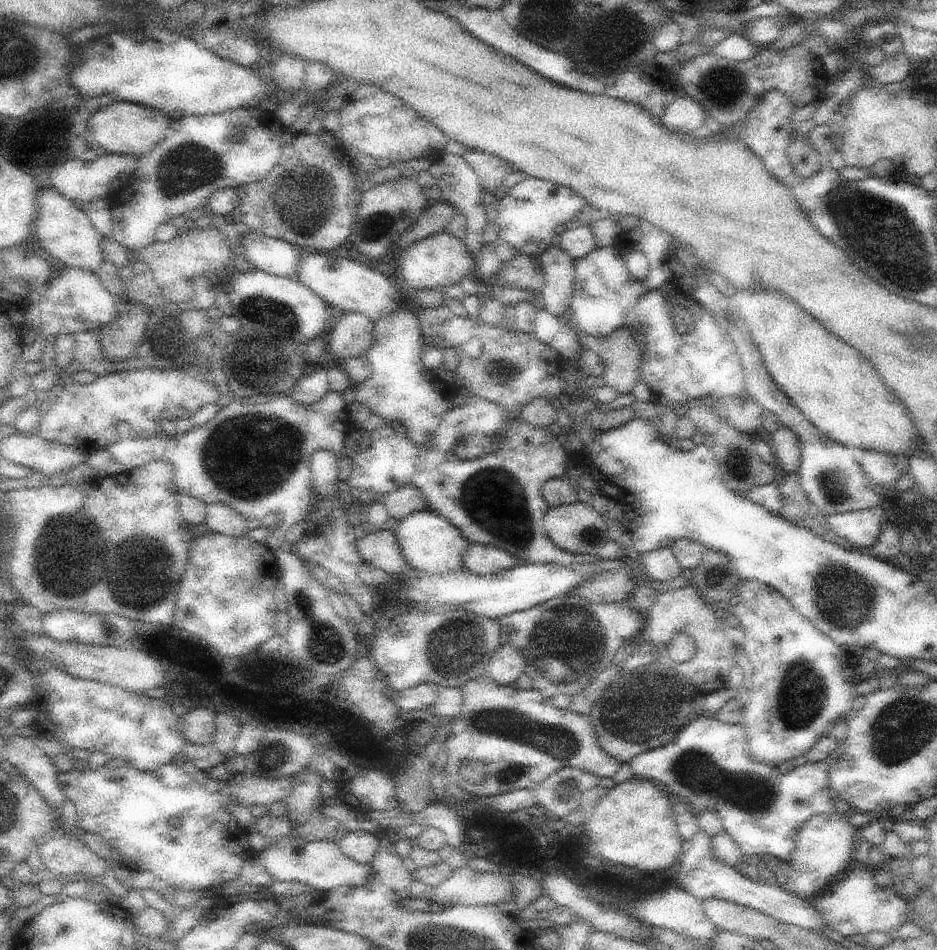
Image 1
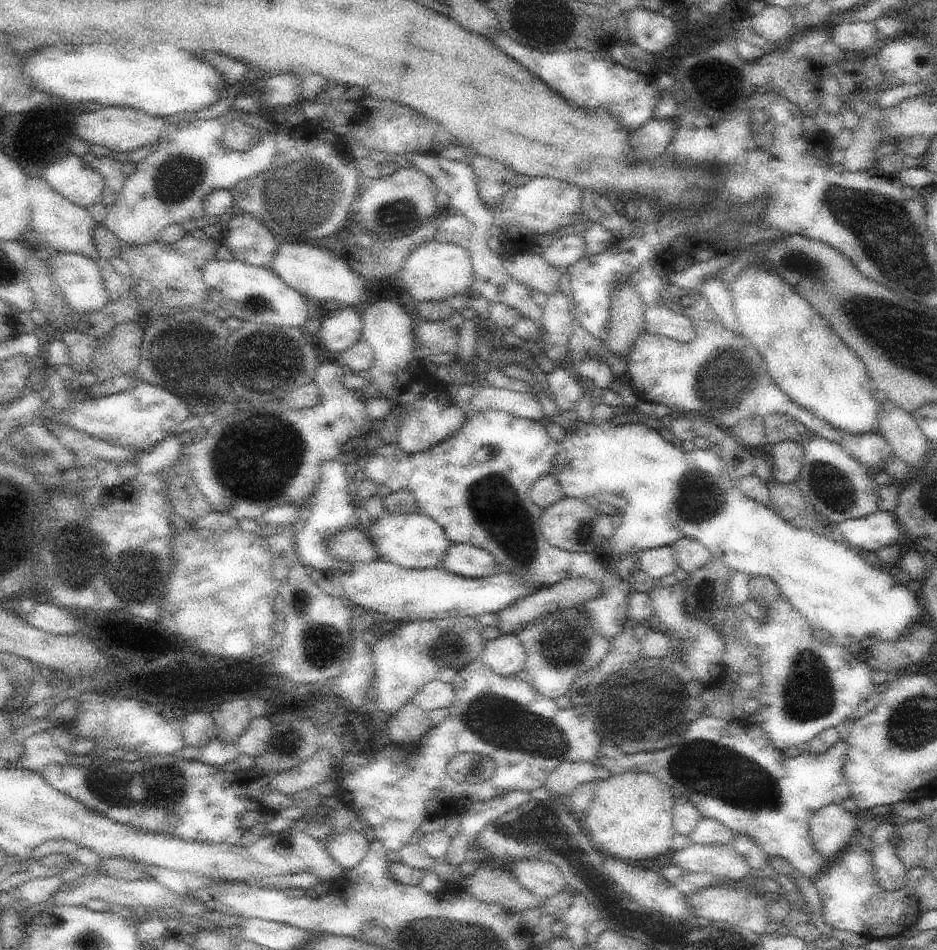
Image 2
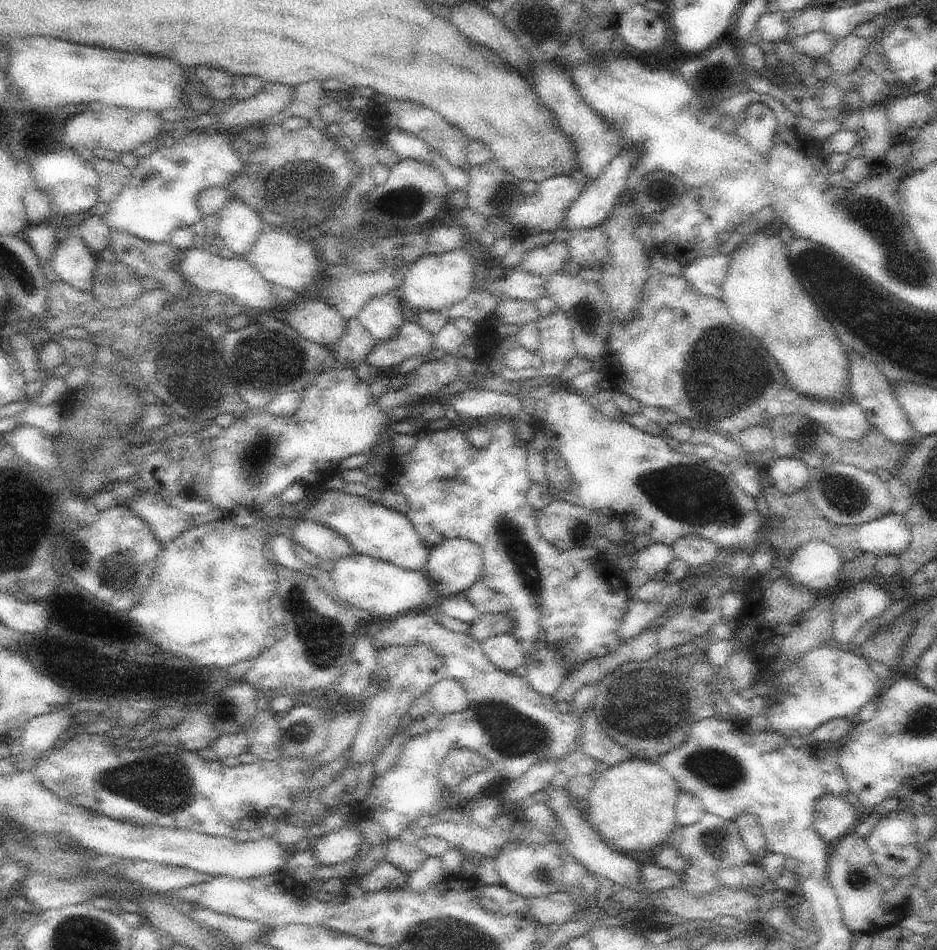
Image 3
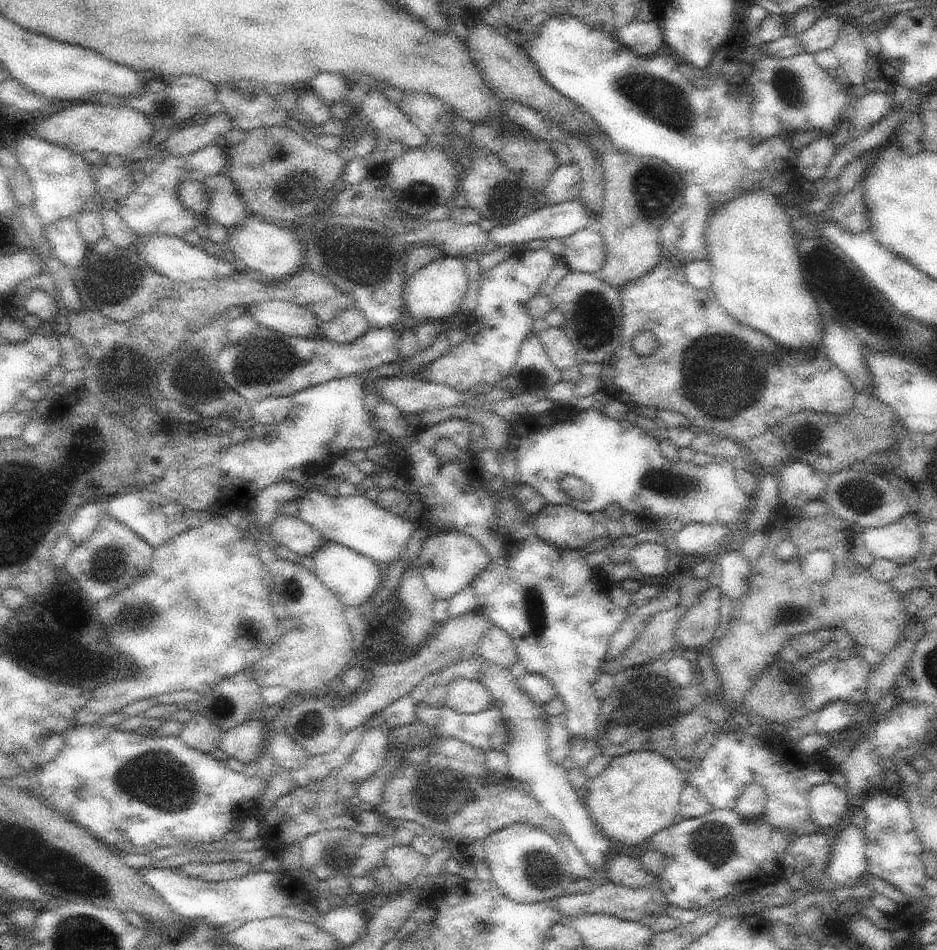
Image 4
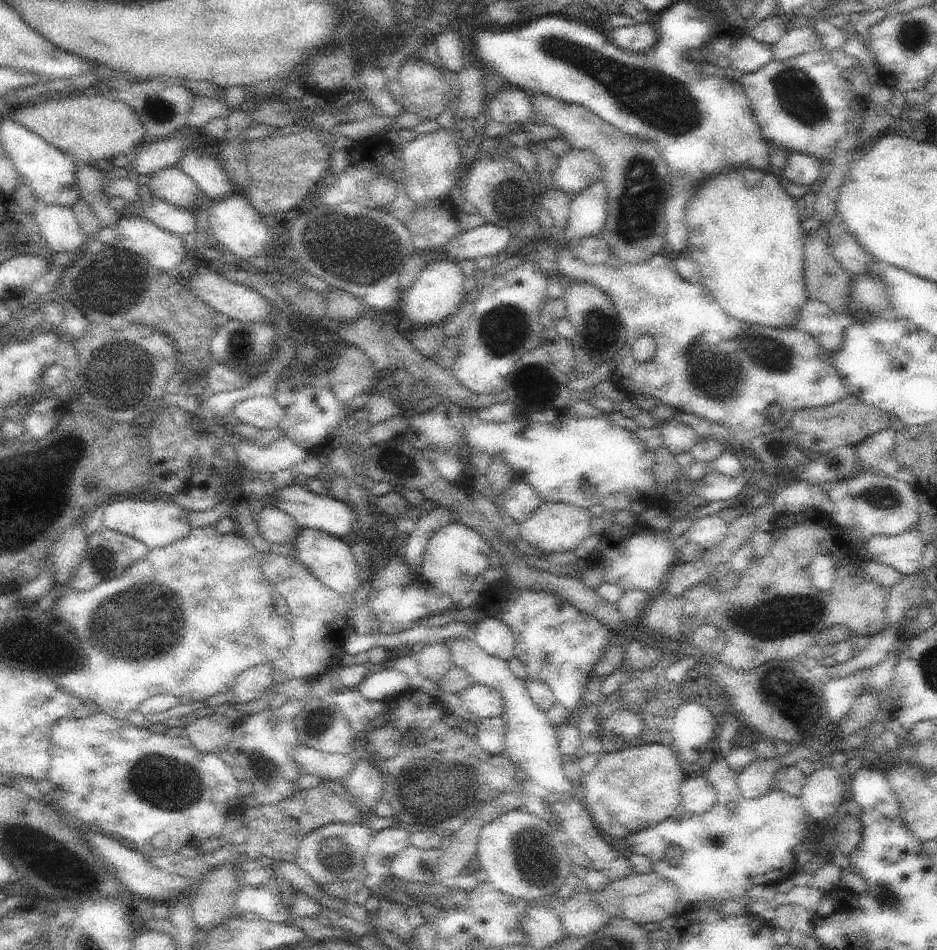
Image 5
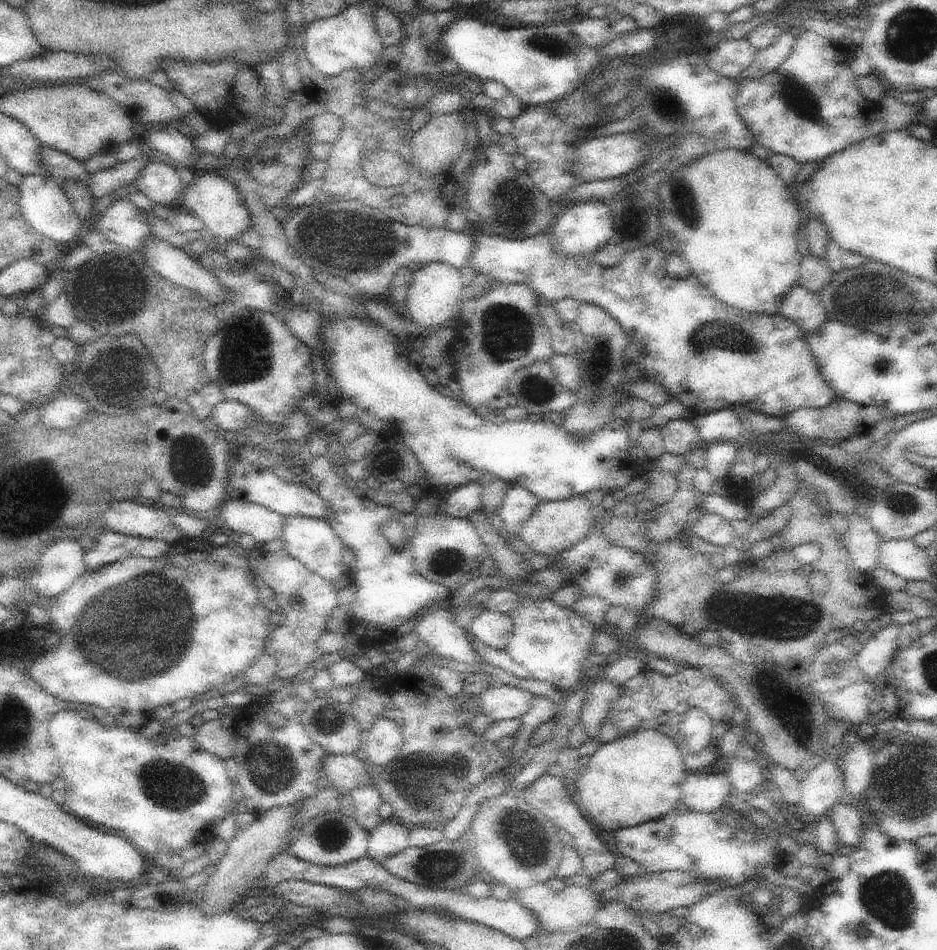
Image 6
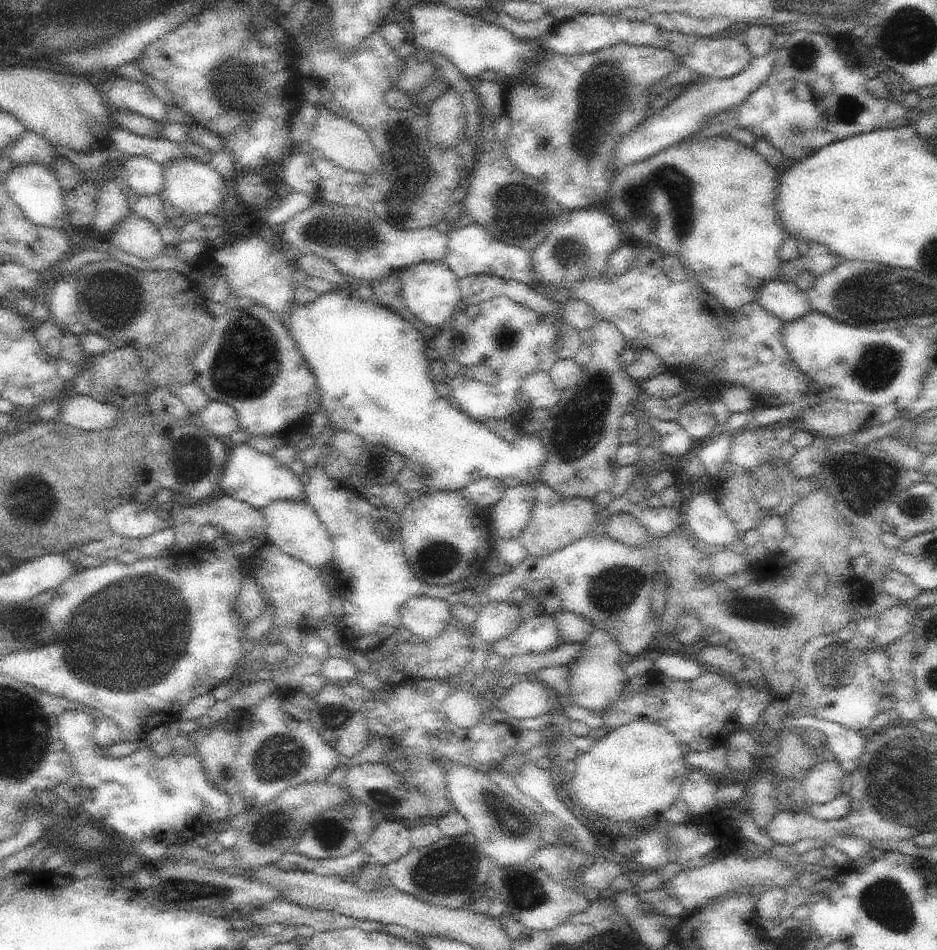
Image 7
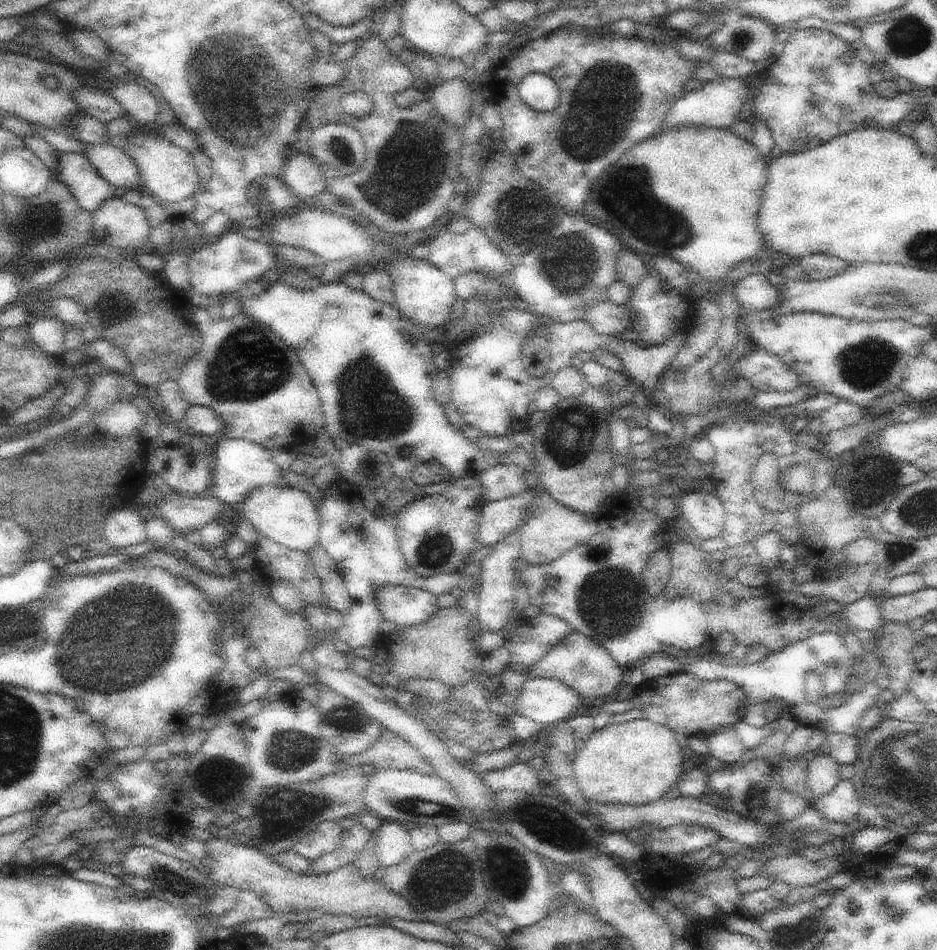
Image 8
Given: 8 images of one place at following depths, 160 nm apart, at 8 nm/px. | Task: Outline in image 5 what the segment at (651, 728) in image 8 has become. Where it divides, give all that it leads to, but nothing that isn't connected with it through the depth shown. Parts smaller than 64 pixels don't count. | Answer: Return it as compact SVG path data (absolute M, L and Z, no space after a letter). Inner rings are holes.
M662 743L627 746L598 758L595 769L581 782L581 800L601 832L624 838L653 827L681 810L681 788L686 779L676 750Z

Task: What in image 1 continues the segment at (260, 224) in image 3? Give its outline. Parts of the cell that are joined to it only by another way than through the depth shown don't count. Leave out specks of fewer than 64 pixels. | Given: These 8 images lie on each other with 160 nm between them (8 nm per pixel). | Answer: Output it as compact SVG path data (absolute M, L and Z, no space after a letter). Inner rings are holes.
M249 230L241 235L241 242L243 256L254 269L284 278L298 278L296 268L303 255L298 247Z

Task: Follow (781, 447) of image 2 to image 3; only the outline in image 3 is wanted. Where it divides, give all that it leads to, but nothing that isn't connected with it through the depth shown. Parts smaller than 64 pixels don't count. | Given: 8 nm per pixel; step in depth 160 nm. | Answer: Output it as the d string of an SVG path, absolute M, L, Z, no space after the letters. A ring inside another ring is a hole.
M777 457L766 467L766 474L772 484L785 495L800 492L811 483L811 470L800 459L794 457Z

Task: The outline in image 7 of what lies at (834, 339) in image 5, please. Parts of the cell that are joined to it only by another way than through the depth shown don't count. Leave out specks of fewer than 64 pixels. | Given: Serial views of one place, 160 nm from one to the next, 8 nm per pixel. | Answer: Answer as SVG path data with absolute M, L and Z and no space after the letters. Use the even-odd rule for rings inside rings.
M778 277L762 283L755 301L783 323L794 322L811 310L806 293L796 283Z

